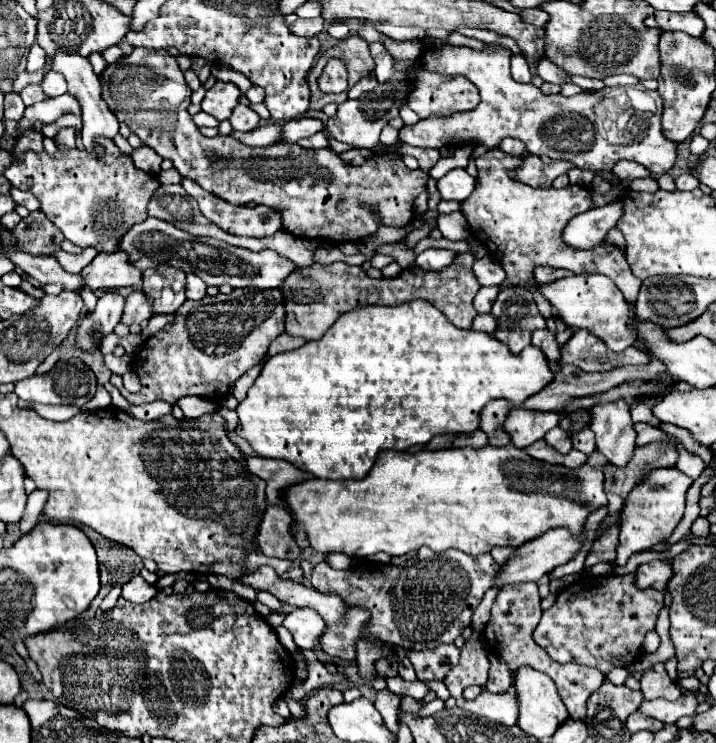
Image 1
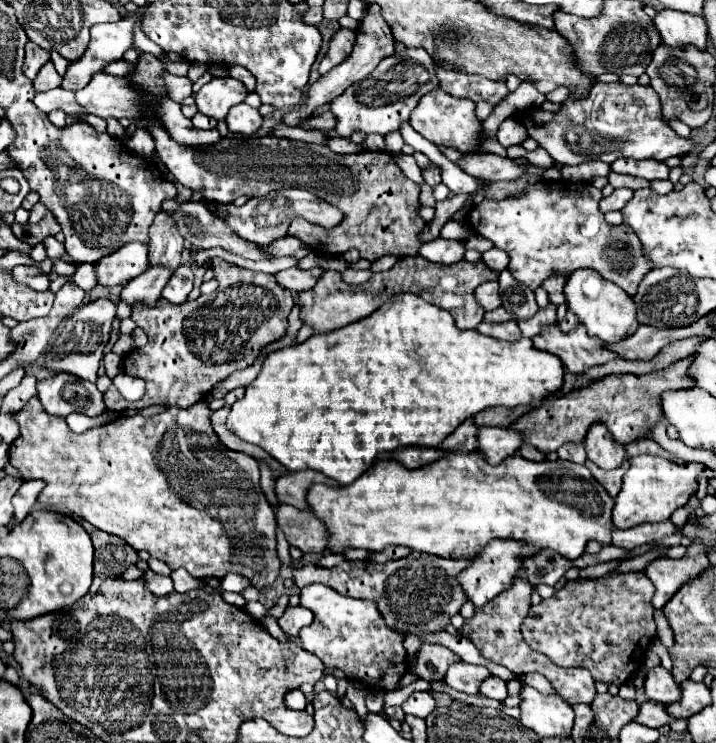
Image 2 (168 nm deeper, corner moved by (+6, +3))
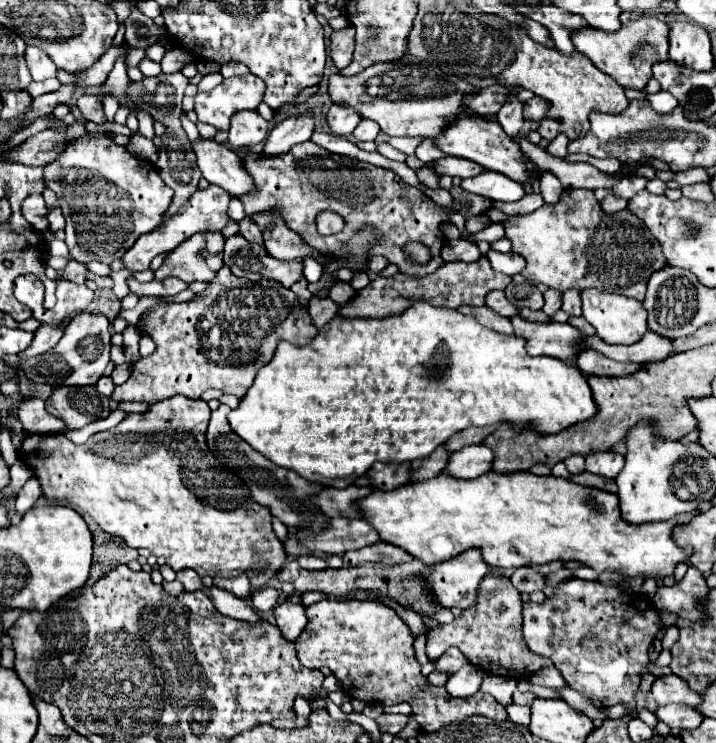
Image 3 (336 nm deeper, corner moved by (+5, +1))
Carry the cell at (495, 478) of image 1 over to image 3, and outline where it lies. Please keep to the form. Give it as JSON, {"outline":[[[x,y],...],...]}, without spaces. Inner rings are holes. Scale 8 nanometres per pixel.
{"outline":[[[488,472],[476,480],[456,480],[446,474],[438,474],[426,482],[406,484],[392,492],[374,490],[368,498],[360,502],[364,512],[364,520],[372,524],[380,540],[402,546],[414,558],[426,564],[446,562],[458,556],[462,550],[480,548],[482,558],[492,568],[520,568],[526,564],[548,564],[548,562],[578,562],[596,572],[620,572],[626,578],[660,578],[674,574],[676,564],[688,562],[690,548],[680,548],[672,540],[672,532],[676,526],[684,526],[690,518],[698,516],[698,510],[678,514],[678,518],[670,518],[666,522],[646,522],[642,526],[634,526],[624,522],[620,516],[618,496],[606,490],[576,486],[566,478],[556,476],[534,476],[530,472],[514,472],[514,474],[496,474]]]}

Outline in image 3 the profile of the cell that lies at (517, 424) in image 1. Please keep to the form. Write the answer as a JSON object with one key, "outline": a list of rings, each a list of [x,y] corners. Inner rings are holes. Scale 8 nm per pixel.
{"outline":[[[484,444],[466,446],[460,452],[454,452],[450,456],[450,462],[446,464],[444,474],[458,478],[458,480],[470,480],[486,474],[492,468],[492,450],[488,450]]]}

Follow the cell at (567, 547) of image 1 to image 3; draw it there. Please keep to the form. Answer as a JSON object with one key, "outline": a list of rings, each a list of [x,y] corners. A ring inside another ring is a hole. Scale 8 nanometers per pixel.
{"outline":[[[466,550],[458,554],[458,558],[450,558],[450,562],[430,566],[424,586],[434,590],[434,598],[438,598],[442,606],[466,610],[476,602],[476,588],[488,568],[480,550]]]}

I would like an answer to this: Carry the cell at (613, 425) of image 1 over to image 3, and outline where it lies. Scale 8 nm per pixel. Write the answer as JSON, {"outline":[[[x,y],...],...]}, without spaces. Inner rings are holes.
{"outline":[[[598,452],[586,456],[586,470],[604,478],[616,478],[624,468],[624,456],[616,452]]]}

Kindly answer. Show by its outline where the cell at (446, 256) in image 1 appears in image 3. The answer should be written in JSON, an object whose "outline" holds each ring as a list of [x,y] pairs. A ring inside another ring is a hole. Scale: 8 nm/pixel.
{"outline":[[[452,240],[448,244],[444,244],[442,248],[442,258],[446,262],[454,262],[454,260],[462,260],[462,262],[474,262],[478,260],[482,254],[478,250],[478,246],[474,242],[468,240]]]}

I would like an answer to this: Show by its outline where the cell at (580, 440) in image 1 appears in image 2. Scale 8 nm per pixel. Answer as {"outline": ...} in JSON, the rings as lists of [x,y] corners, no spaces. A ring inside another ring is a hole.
{"outline":[[[563,444],[557,450],[557,454],[559,454],[561,460],[571,460],[571,462],[577,462],[577,464],[583,464],[587,460],[583,444]]]}

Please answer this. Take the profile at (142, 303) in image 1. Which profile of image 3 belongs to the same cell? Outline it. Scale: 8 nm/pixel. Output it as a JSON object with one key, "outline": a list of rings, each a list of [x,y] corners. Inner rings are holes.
{"outline":[[[198,232],[166,256],[164,264],[154,272],[154,280],[174,276],[184,280],[186,284],[194,280],[210,282],[214,274],[222,268],[222,246],[222,232]]]}

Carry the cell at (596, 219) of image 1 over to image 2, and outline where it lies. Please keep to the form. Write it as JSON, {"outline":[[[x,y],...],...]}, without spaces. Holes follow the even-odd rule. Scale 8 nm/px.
{"outline":[[[619,188],[615,190],[609,198],[603,198],[599,202],[599,210],[605,214],[605,212],[611,212],[611,210],[621,210],[629,200],[633,198],[633,190],[629,188]]]}

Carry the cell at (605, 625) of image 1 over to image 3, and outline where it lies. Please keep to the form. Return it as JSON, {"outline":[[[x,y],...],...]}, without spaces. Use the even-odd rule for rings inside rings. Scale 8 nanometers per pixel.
{"outline":[[[576,578],[566,580],[566,582],[562,582],[560,586],[556,586],[556,588],[552,590],[552,596],[548,596],[542,604],[536,604],[536,602],[526,602],[526,604],[524,604],[524,638],[526,638],[528,646],[530,646],[530,650],[536,652],[536,654],[540,654],[540,656],[550,658],[550,660],[554,662],[554,666],[562,672],[564,680],[568,682],[568,686],[570,686],[572,690],[576,690],[576,692],[580,692],[580,694],[584,694],[584,696],[600,702],[602,706],[624,704],[624,706],[628,708],[628,712],[634,712],[634,710],[636,710],[636,698],[634,698],[634,694],[636,694],[638,684],[640,684],[640,674],[642,674],[642,670],[644,670],[644,668],[648,666],[648,662],[650,662],[650,658],[648,658],[648,648],[650,648],[650,644],[652,644],[652,640],[654,640],[654,636],[656,636],[658,630],[660,630],[660,616],[658,616],[658,612],[654,610],[652,604],[648,606],[648,602],[642,602],[642,600],[636,600],[636,598],[632,600],[632,596],[622,594],[622,592],[620,592],[618,588],[614,588],[614,586],[602,586],[602,584],[598,584],[598,582],[588,582],[588,580],[576,580]]]}

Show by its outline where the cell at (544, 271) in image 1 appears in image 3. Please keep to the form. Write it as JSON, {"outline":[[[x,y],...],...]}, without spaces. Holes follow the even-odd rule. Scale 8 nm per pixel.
{"outline":[[[566,290],[562,296],[562,310],[568,312],[570,316],[580,316],[582,314],[582,302],[580,302],[580,292],[578,290]]]}

